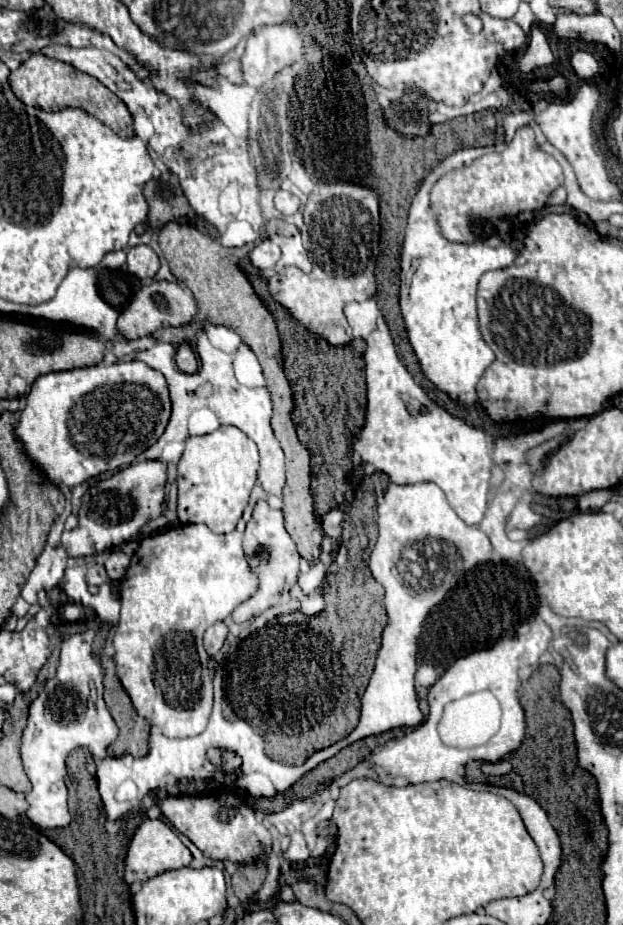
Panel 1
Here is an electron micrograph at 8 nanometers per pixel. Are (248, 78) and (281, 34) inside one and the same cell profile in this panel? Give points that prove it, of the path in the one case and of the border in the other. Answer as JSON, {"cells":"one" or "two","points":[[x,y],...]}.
{"cells":"one","points":[[264,76]]}

